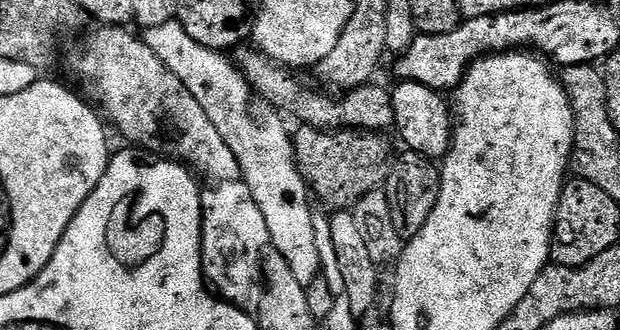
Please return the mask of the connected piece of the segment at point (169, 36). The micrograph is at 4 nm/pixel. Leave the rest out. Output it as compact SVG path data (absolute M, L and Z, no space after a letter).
M173 19L163 25L147 28L142 38L144 43L157 54L158 59L182 81L182 85L186 86L198 105L202 106L202 111L209 118L211 125L222 135L222 141L230 145L230 153L234 153L234 157L238 157L240 162L240 174L244 183L250 189L258 209L262 209L262 217L266 217L266 229L270 229L270 241L274 249L285 258L286 265L290 267L290 273L294 273L294 277L298 277L300 283L305 285L311 283L321 274L318 247L314 245L312 225L314 208L308 201L309 185L302 177L300 170L296 168L296 155L292 151L292 135L284 128L285 120L281 112L267 105L252 107L254 93L239 68L221 52L212 51L209 47L194 41L179 20Z

